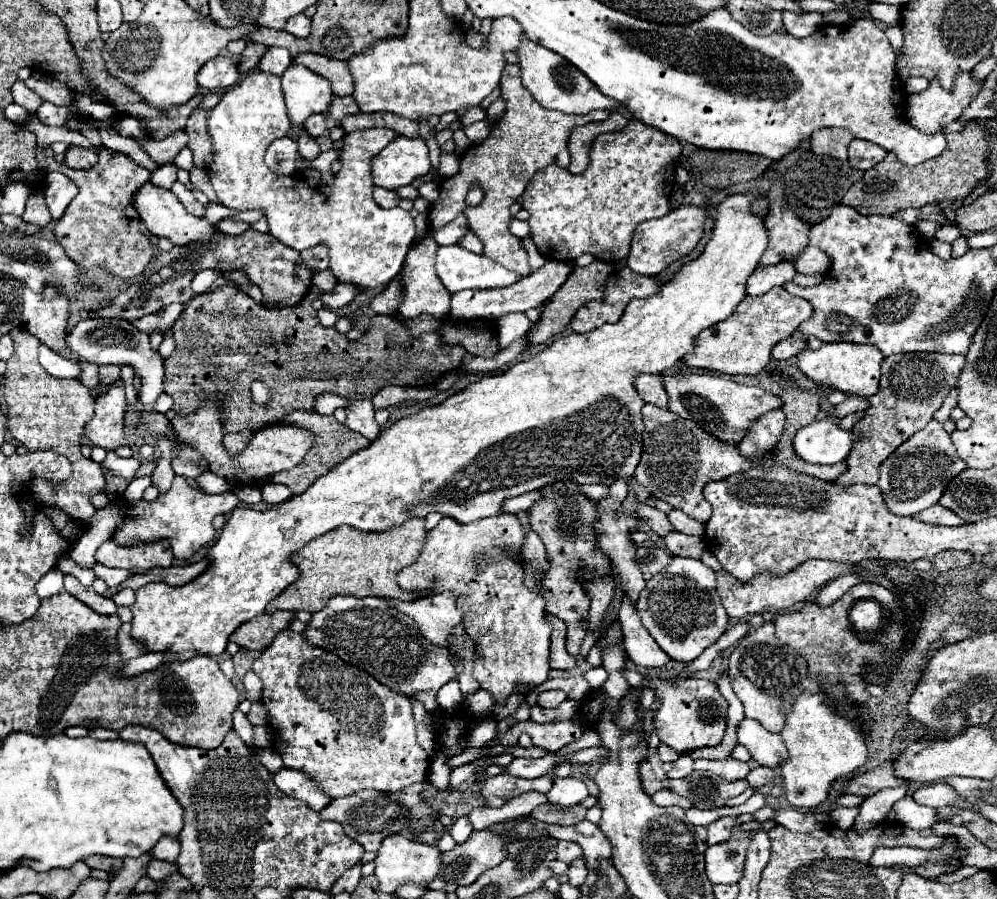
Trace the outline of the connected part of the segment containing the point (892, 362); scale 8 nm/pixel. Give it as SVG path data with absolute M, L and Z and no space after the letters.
M907 353L907 355L891 355L883 359L881 385L879 391L869 397L871 407L865 411L867 415L853 427L863 433L867 439L859 439L849 453L849 469L835 483L853 485L865 483L875 485L879 477L879 465L913 433L923 429L927 421L941 407L947 393L955 387L961 369L965 363L965 355L941 355L941 353Z

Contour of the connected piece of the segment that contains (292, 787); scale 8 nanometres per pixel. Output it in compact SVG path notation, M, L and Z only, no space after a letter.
M281 769L273 775L273 781L283 793L309 803L309 807L315 811L325 809L331 801L327 793L323 793L321 785L317 785L315 781L311 783L311 777L307 777L307 773L299 769Z

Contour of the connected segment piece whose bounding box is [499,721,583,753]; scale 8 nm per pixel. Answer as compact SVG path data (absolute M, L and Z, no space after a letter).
M523 721L523 723L513 725L513 729L509 729L499 739L499 743L501 745L517 745L517 739L521 733L529 733L533 745L543 747L551 753L563 749L565 745L577 741L583 735L583 731L577 725L573 725L571 721L555 721L555 723L547 723L547 725L541 725L535 721Z

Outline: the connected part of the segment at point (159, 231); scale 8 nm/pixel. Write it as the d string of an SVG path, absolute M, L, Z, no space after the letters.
M145 183L139 189L139 193L135 195L135 209L139 211L141 221L147 225L151 235L165 237L177 247L185 247L189 243L211 243L211 241L215 241L215 235L219 233L217 225L211 225L203 217L195 217L195 215L187 213L187 209L183 209L179 199L175 199L175 195L171 191L153 187L151 183Z

